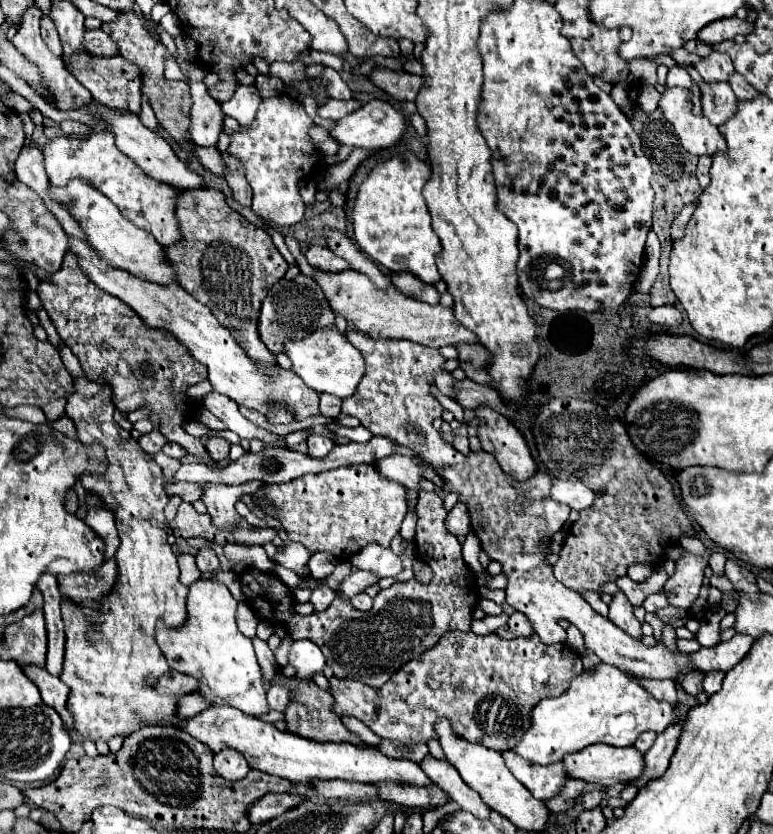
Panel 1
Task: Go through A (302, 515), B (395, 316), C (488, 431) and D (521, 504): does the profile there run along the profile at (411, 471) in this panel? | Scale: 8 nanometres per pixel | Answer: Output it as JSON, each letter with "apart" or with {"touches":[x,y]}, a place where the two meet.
{"A":{"touches":[388,479]},"B":"apart","C":"apart","D":{"touches":[424,461]}}

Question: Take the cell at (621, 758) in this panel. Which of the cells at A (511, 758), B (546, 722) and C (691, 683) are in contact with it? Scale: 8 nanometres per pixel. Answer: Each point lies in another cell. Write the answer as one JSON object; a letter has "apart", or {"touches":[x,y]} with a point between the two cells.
{"A":{"touches":[564,770]},"B":{"touches":[596,744]},"C":"apart"}

